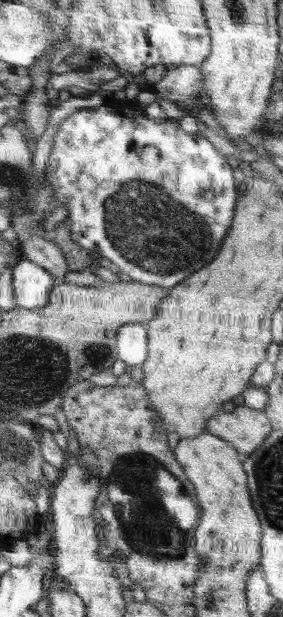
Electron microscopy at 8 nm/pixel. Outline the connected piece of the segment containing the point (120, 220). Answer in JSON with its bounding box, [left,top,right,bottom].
[44,102,238,289]

